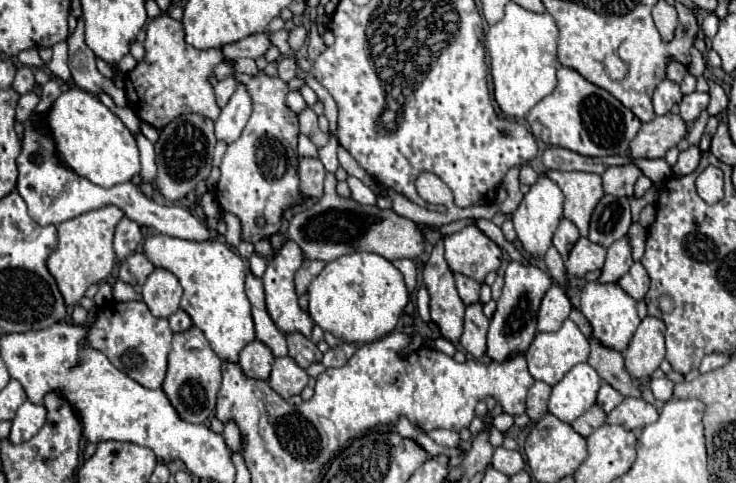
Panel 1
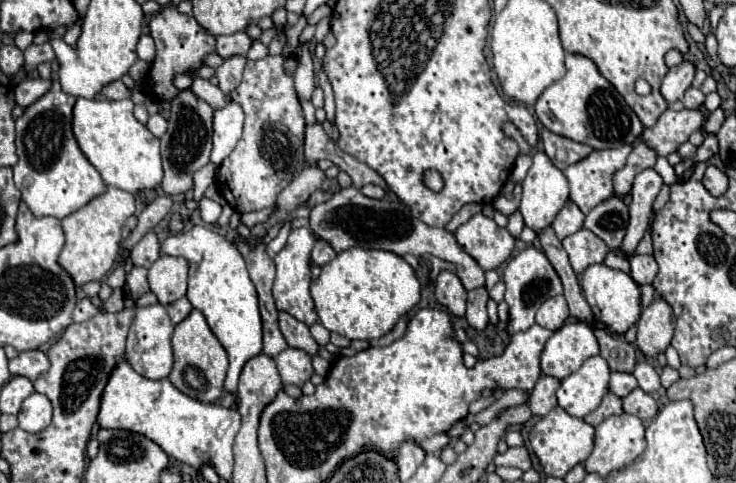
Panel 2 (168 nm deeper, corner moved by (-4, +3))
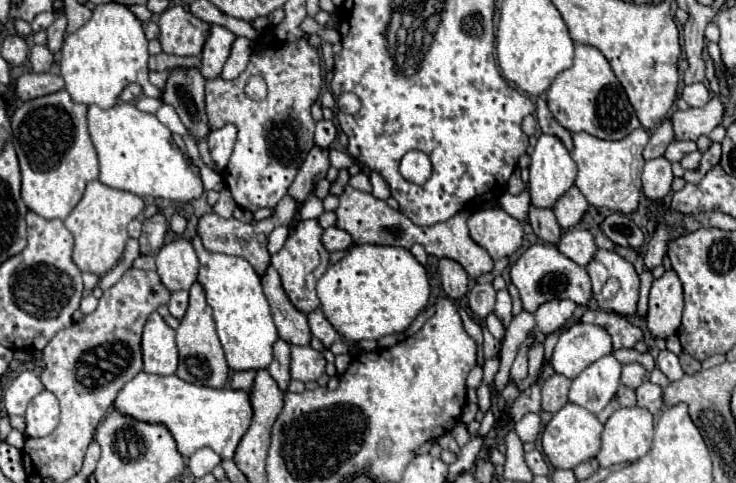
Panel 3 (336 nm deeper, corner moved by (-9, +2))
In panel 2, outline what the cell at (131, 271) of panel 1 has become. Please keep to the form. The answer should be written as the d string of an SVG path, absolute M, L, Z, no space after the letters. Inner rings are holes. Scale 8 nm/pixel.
M148 231L132 249L130 259L132 259L132 265L148 269L158 259L158 255L160 255L160 241L154 231Z

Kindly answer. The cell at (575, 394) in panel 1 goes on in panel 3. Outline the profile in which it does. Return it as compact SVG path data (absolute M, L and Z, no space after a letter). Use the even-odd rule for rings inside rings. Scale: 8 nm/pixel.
M609 354L589 364L573 382L569 390L569 402L599 414L619 388L621 364Z

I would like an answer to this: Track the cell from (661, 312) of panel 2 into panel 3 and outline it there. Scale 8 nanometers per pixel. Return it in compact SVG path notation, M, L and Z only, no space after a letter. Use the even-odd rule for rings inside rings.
M665 260L663 266L665 266L663 278L655 280L649 292L647 328L653 338L667 340L677 332L681 324L683 288L677 274L671 270L669 260Z

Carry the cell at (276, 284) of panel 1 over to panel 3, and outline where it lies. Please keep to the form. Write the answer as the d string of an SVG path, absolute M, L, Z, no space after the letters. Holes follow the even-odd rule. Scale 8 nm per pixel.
M305 220L289 236L283 250L271 256L271 266L279 272L283 290L287 292L291 304L305 314L319 308L319 298L315 294L315 284L329 266L329 254L325 252L323 244L321 244L321 234L323 234L323 228L317 224L317 220Z

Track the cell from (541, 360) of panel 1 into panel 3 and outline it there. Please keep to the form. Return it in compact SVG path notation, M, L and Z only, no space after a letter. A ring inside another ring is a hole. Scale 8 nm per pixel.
M573 324L559 336L553 350L551 366L557 374L577 378L589 364L605 354L611 354L611 336L595 324Z

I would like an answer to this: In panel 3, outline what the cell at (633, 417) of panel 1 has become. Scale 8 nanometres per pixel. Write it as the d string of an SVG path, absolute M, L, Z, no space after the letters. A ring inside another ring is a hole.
M643 382L637 390L637 406L639 408L647 408L651 414L659 414L663 400L661 400L661 388L651 384L651 382Z

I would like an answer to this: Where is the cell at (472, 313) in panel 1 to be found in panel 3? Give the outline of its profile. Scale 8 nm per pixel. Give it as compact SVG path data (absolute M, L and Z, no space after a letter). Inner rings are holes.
M475 284L469 294L467 294L467 302L471 312L477 318L487 318L493 308L495 308L495 290L491 284Z

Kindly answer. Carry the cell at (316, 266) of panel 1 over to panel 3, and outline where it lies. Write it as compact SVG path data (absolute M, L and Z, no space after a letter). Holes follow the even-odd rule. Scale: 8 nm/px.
M331 226L331 228L327 228L323 232L323 240L321 242L323 242L327 252L339 252L339 250L347 250L351 246L351 236L347 232Z

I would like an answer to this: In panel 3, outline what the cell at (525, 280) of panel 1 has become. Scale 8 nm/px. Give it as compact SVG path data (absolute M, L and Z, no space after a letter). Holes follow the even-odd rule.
M535 244L529 246L517 262L511 266L511 282L519 290L521 304L525 312L535 312L539 304L545 304L547 300L557 298L569 298L575 304L585 304L591 298L591 280L583 266L575 264L573 260L565 258L559 250L555 250L551 244Z

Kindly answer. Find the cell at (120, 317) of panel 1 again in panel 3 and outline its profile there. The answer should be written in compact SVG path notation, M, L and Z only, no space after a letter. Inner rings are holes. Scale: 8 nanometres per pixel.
M153 312L143 328L141 338L143 352L143 370L147 374L175 374L177 372L177 346L175 346L175 330L163 320L159 312Z

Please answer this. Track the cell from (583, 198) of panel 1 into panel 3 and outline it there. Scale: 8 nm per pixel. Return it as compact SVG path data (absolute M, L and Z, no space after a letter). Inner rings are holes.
M643 128L631 132L627 138L609 142L609 140L599 140L591 134L579 132L573 134L573 160L577 164L577 180L575 186L583 192L587 202L595 208L609 208L615 212L633 212L639 204L639 192L641 192L641 170L643 170L643 148L647 144L649 136Z

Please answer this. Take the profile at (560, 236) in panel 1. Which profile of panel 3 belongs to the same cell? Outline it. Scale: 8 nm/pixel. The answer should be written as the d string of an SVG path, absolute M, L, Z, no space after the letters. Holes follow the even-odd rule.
M573 186L569 192L565 192L565 194L557 200L553 212L555 212L555 218L557 218L559 226L561 226L563 230L569 230L569 228L577 226L577 224L583 220L587 208L589 208L589 204L587 204L585 196Z

